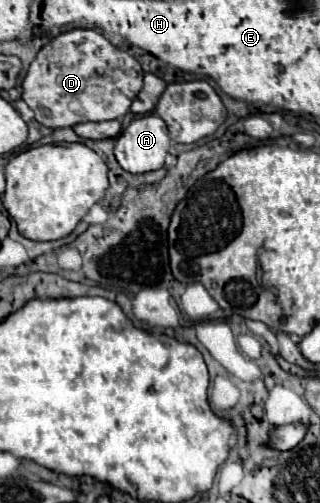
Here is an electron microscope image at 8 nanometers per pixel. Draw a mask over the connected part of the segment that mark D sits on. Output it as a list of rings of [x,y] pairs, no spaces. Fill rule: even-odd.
[[[69,30],[39,50],[23,80],[23,100],[35,112],[39,124],[47,128],[65,128],[89,120],[123,118],[141,88],[143,68],[137,58],[115,48],[95,30]],[[51,112],[53,118],[49,120],[47,114]]]

